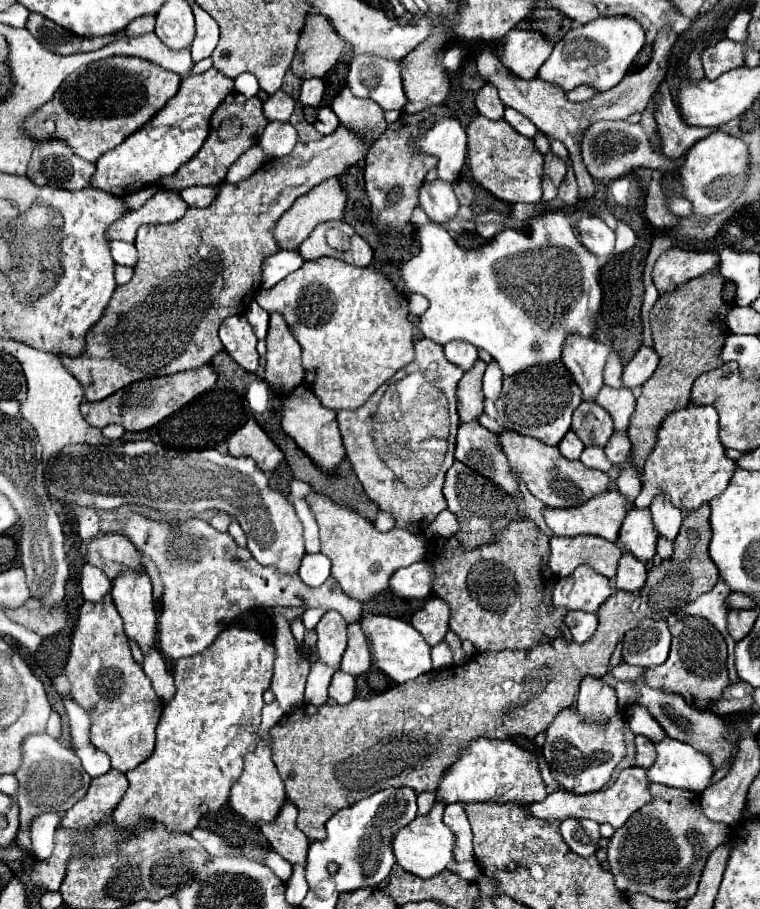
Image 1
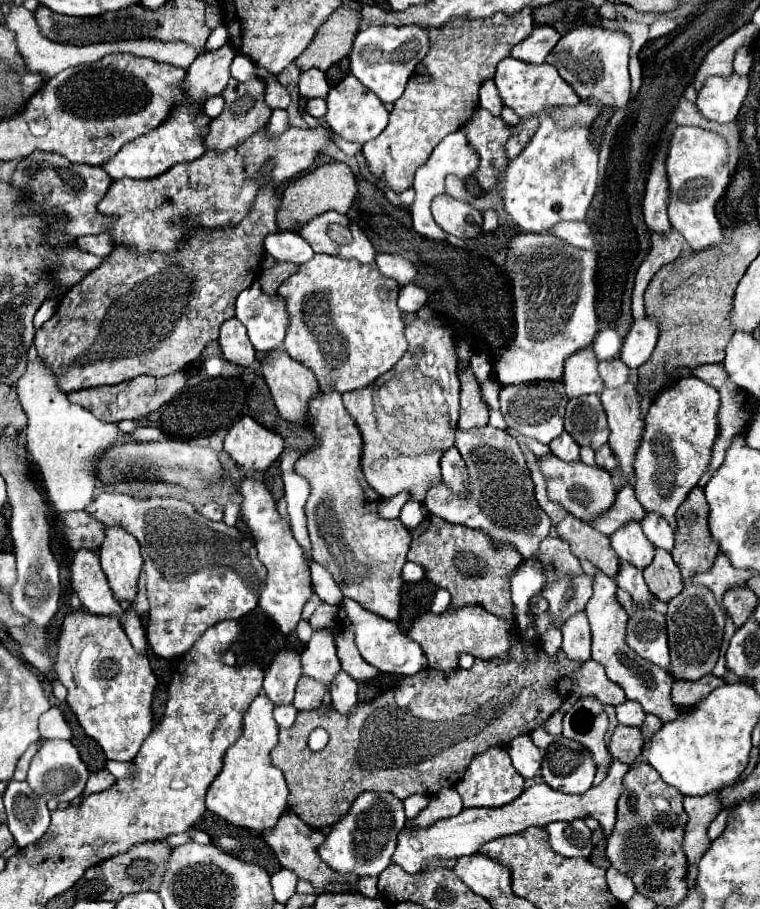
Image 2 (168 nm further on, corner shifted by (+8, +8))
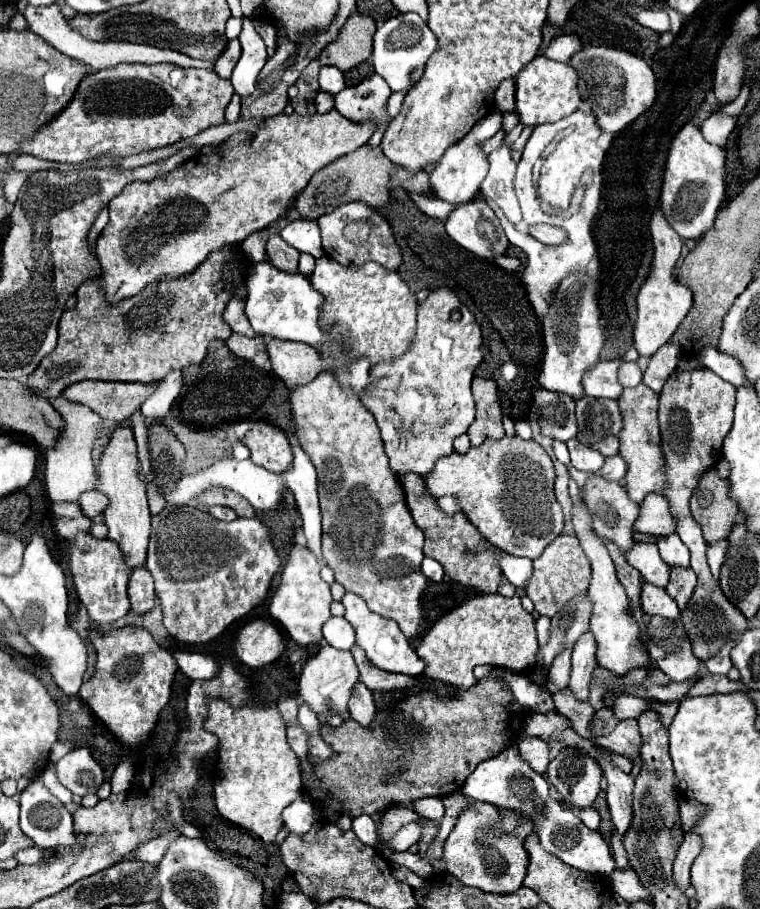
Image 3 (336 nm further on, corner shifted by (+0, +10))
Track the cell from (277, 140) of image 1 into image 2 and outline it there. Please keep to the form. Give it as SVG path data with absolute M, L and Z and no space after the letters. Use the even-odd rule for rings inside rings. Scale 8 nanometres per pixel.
M275 110L275 112L273 112L273 118L269 120L269 128L271 128L271 132L273 132L273 134L281 134L287 126L289 126L287 112L285 112L285 110Z

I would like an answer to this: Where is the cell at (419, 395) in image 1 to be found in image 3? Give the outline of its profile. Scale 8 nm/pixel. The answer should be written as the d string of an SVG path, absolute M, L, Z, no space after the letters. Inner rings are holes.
M439 288L429 294L429 298L419 304L417 310L417 334L415 342L409 350L409 354L401 356L395 362L385 362L373 366L373 370L381 370L379 378L371 380L371 388L363 392L361 402L363 406L375 416L377 426L381 430L381 438L385 444L385 452L389 456L389 466L395 474L407 474L415 472L421 476L427 476L435 462L443 456L449 456L453 452L453 440L467 432L475 418L475 404L471 396L471 380L473 372L479 366L483 354L481 354L481 330L469 312L465 304L455 296L449 288ZM453 312L459 312L461 318L453 320Z

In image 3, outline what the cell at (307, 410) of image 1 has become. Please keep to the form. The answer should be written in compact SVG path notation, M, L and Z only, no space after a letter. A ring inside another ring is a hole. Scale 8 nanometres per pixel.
M271 338L267 340L267 354L273 372L291 392L295 386L315 380L315 376L325 370L319 352L313 346L301 342L283 342Z

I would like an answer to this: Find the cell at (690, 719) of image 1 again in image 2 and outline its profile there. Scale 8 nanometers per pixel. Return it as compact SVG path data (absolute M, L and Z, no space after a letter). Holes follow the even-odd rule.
M597 570L595 578L593 578L593 596L585 608L585 614L589 618L591 624L591 634L593 634L593 660L605 666L607 676L619 684L625 694L627 700L637 700L645 712L655 714L661 718L661 722L669 722L671 718L679 718L679 708L671 702L671 674L659 670L659 666L639 658L635 654L635 650L631 650L625 642L627 636L627 612L625 608L617 602L617 582L613 578L609 578L607 574L603 574L601 570Z

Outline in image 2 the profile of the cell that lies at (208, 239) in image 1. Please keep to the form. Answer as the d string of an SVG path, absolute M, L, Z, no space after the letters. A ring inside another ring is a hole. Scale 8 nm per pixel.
M263 190L263 194L255 198L255 210L243 218L239 226L231 230L211 230L211 234L199 230L199 234L187 242L187 250L179 250L179 254L135 258L135 254L127 254L123 246L113 250L97 270L67 290L59 304L61 308L35 334L37 354L57 376L59 390L69 394L81 388L121 384L141 374L163 378L197 360L207 342L219 338L221 324L235 316L237 296L259 278L265 252L263 238L279 230L275 222L279 202L277 190Z

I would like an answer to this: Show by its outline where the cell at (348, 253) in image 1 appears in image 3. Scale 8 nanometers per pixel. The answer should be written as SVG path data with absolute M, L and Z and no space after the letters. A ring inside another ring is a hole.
M349 202L339 208L335 208L329 214L319 216L319 228L323 238L323 250L329 258L337 260L339 264L365 264L369 260L389 268L397 270L401 264L401 250L395 244L395 238L389 230L389 222L377 214L371 206L363 202Z

